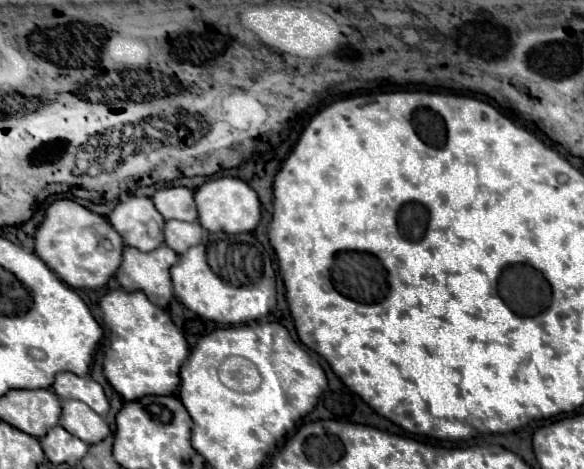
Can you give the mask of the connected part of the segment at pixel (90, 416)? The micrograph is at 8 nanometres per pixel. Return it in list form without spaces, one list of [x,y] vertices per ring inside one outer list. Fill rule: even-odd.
[[[61,400],[61,406],[61,426],[67,432],[73,432],[73,436],[81,436],[81,440],[85,440],[87,444],[95,444],[109,434],[107,422],[87,404],[79,400]]]

